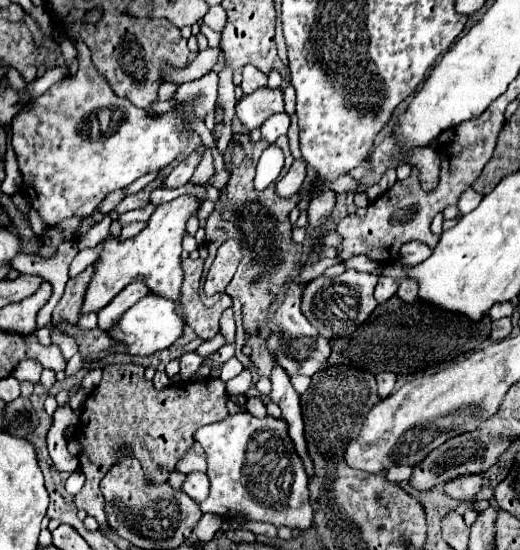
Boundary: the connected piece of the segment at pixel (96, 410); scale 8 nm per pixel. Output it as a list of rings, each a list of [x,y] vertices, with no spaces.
[[[111,364],[103,368],[101,384],[89,394],[85,410],[79,416],[75,438],[81,442],[79,468],[87,480],[75,496],[79,510],[93,516],[99,526],[107,526],[103,512],[103,496],[99,482],[105,472],[115,464],[115,452],[125,448],[127,454],[143,462],[145,478],[149,482],[167,482],[175,462],[191,448],[197,428],[227,418],[227,390],[223,380],[209,378],[203,382],[183,382],[177,388],[155,390],[153,382],[146,380],[145,367],[135,364]]]

